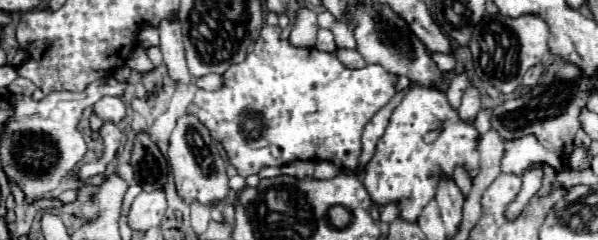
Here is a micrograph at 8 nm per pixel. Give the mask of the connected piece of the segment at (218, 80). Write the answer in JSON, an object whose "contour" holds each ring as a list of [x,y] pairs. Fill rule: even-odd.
{"contour":[[[204,75],[204,77],[198,77],[196,79],[196,87],[206,89],[206,91],[218,89],[220,85],[222,85],[222,77],[220,75]]]}

